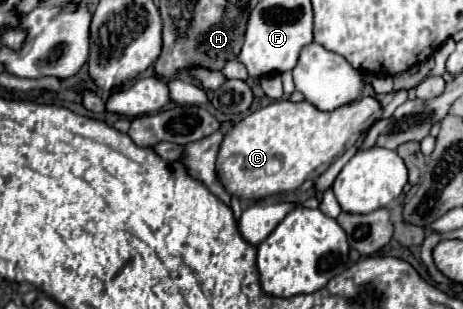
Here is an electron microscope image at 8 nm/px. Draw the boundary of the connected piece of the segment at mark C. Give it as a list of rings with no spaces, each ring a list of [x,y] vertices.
[[[374,95],[354,99],[354,103],[346,103],[346,107],[334,111],[318,111],[318,107],[306,99],[298,103],[290,99],[274,101],[238,121],[234,129],[226,133],[216,159],[218,179],[228,193],[250,201],[294,191],[306,179],[322,175],[382,113],[384,107]]]

